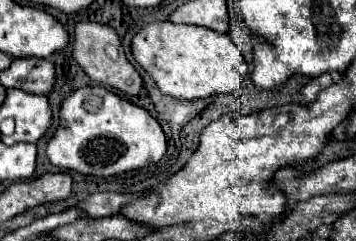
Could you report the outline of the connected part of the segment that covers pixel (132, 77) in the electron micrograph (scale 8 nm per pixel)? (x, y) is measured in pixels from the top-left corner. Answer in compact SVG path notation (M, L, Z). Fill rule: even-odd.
M82 21L82 23L76 23L76 29L74 29L74 45L72 45L72 57L76 59L76 63L84 69L84 73L106 85L106 87L112 87L116 91L122 91L126 95L138 95L138 91L142 89L142 79L138 75L138 71L128 63L126 55L124 55L124 49L120 45L120 39L116 35L116 31L110 27L110 25L102 25L102 23L92 23L92 21ZM110 47L116 47L118 51L118 57L112 59L108 55L108 49Z

